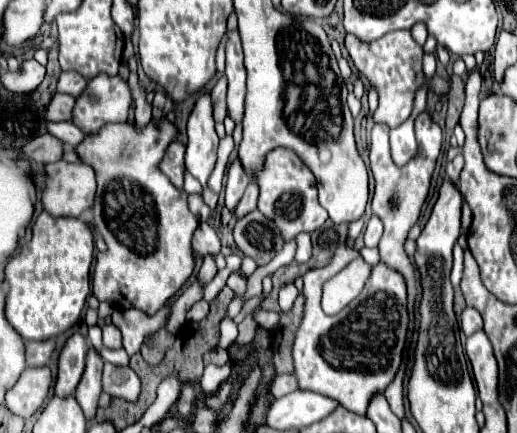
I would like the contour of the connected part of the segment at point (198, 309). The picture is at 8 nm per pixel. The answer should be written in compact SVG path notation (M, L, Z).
M204 299L200 300L200 302L193 305L187 312L187 320L191 322L199 322L208 315L209 308L208 302Z

